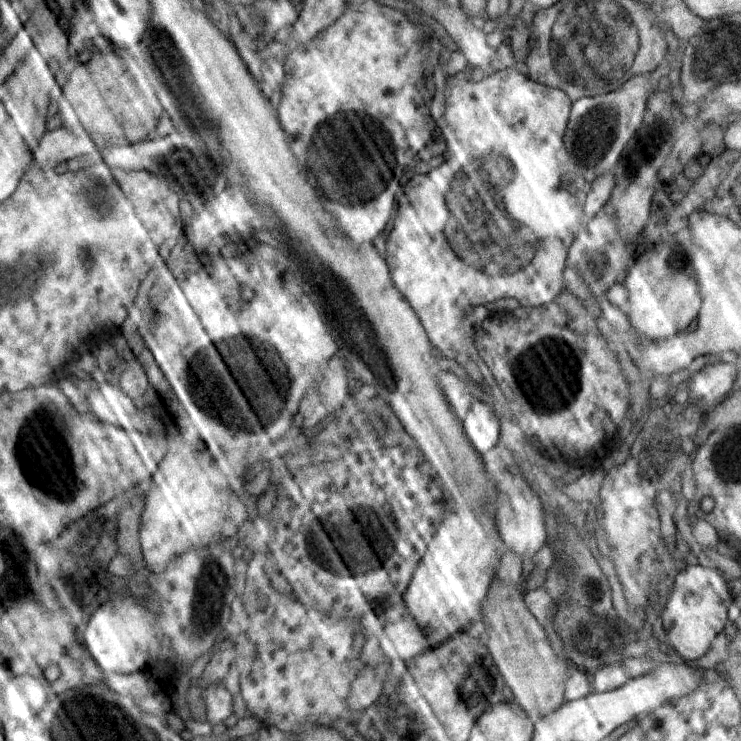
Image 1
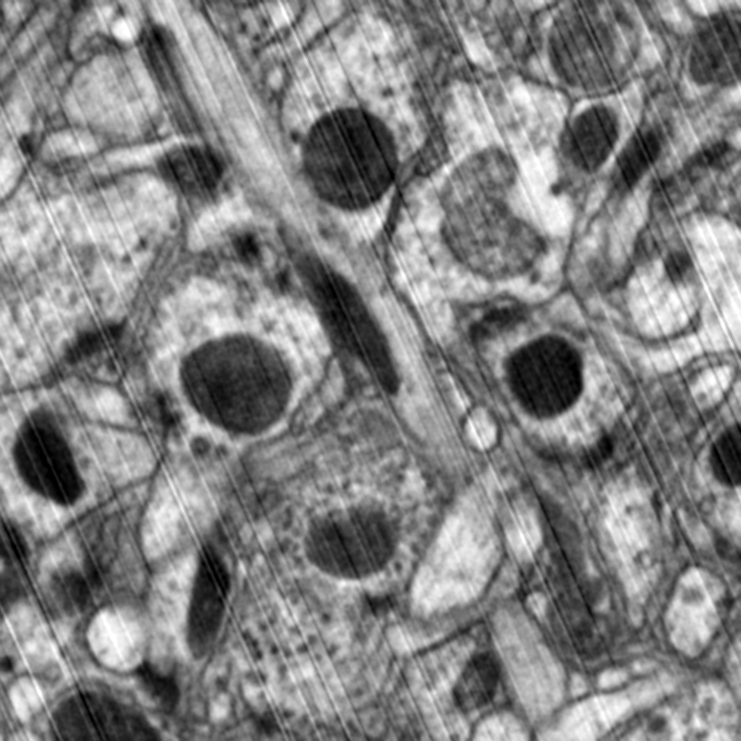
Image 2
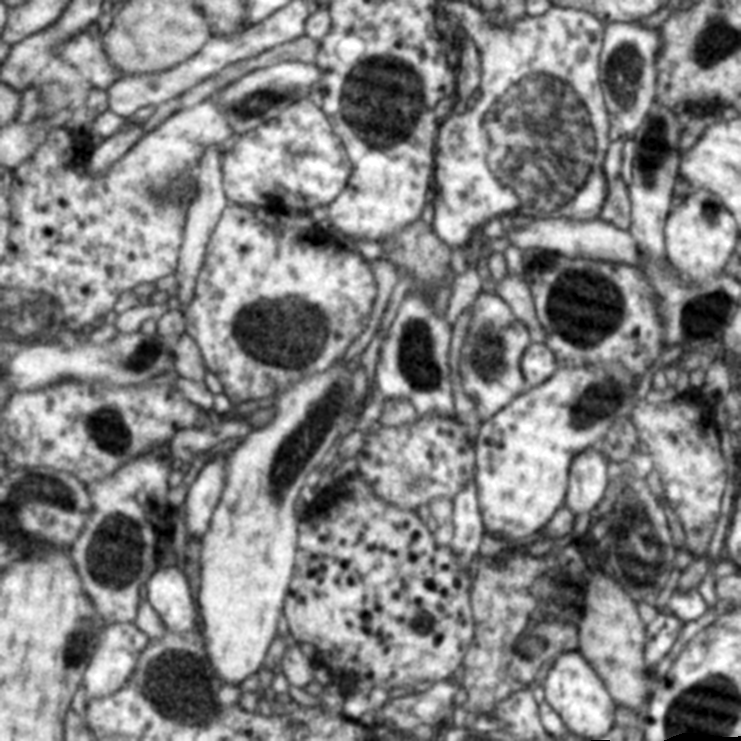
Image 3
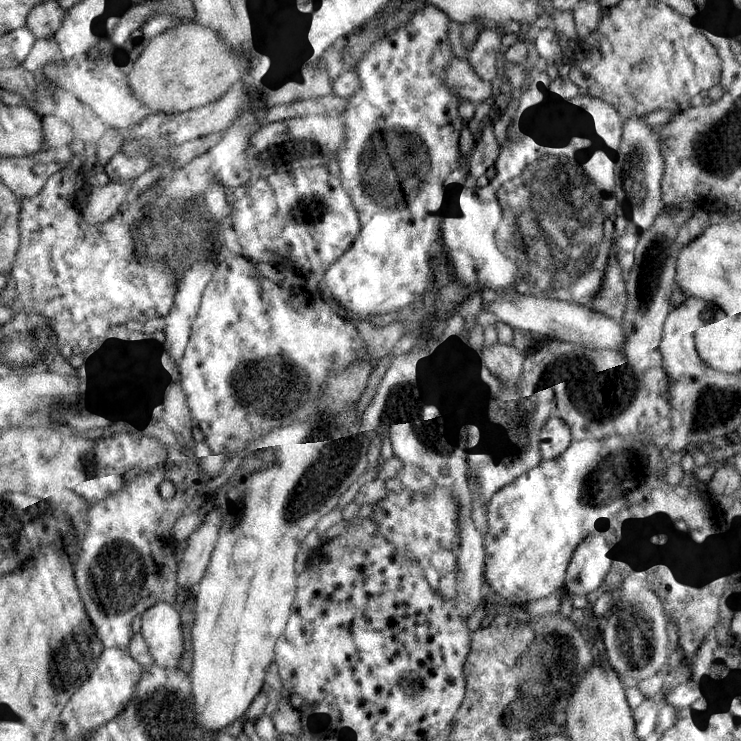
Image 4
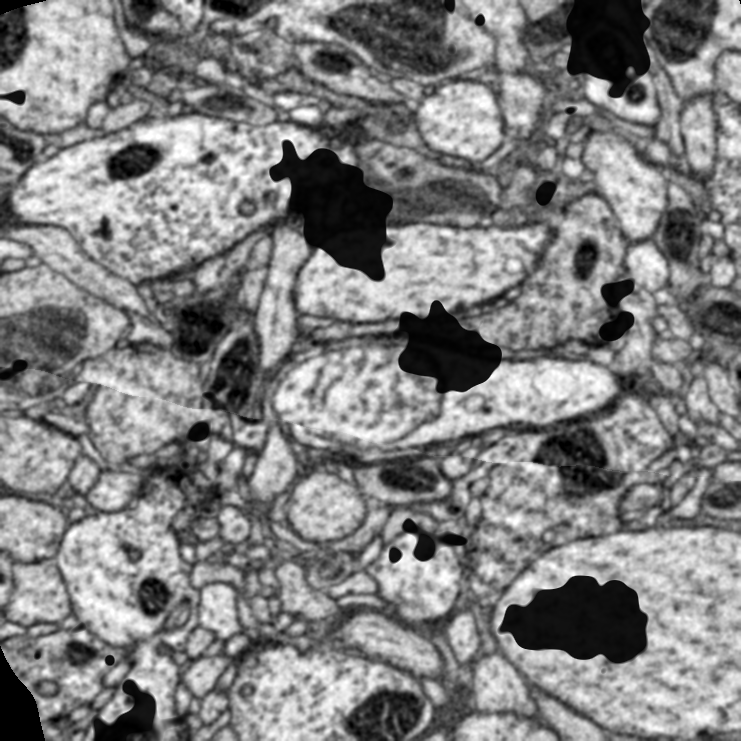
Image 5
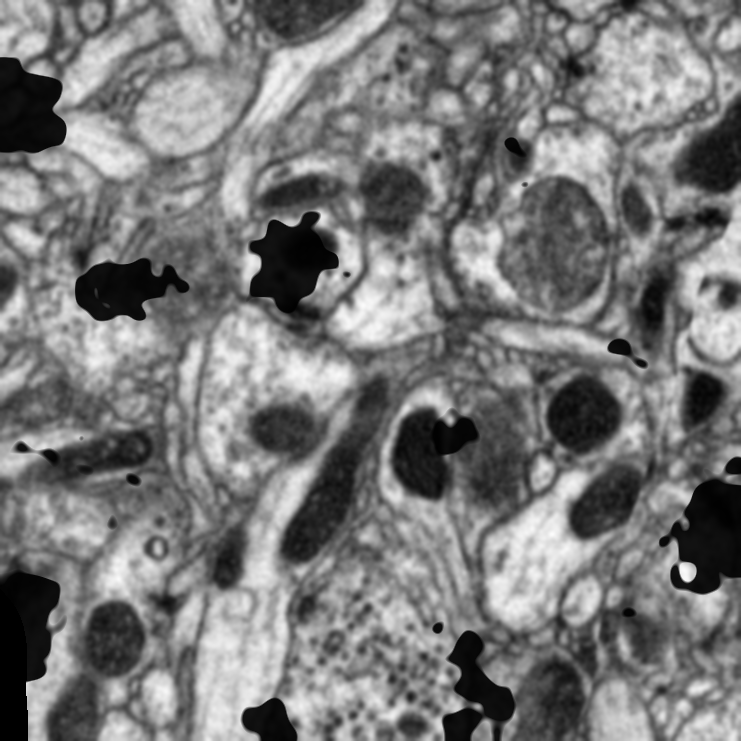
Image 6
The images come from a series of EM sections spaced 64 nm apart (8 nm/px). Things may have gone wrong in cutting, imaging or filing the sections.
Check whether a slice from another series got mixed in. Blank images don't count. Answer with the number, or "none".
5

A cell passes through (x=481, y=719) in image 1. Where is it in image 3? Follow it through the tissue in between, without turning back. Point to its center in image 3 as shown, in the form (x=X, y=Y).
(x=577, y=691)

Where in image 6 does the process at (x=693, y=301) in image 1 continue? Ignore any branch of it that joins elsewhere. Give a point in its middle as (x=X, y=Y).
(x=719, y=320)

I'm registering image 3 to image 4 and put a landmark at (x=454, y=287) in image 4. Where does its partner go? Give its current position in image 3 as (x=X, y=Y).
(x=453, y=215)

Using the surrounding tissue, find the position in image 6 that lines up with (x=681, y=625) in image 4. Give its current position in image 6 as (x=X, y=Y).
(x=692, y=616)

